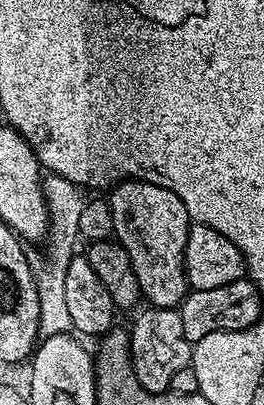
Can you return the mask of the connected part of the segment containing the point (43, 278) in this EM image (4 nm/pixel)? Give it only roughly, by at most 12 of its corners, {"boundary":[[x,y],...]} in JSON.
{"boundary":[[43,174],[50,267],[34,267],[43,336],[71,330],[64,273],[80,242],[88,199],[78,184]]}

